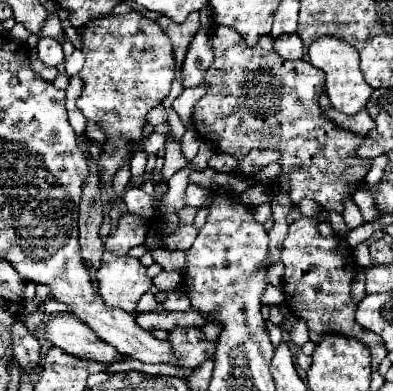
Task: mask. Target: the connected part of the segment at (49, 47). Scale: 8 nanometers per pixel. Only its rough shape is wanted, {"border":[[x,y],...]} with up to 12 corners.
{"border":[[39,39],[37,55],[47,67],[63,61],[57,39]]}

